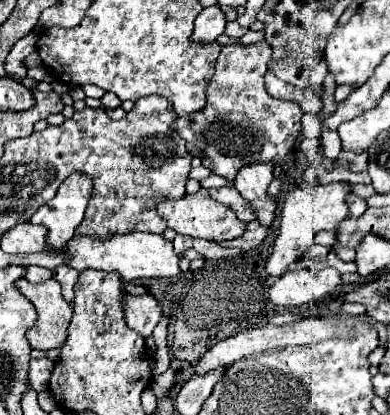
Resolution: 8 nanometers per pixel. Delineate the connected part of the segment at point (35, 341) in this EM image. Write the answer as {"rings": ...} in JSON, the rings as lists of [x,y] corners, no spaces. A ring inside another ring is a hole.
{"rings":[[[18,279],[16,287],[38,311],[38,323],[28,331],[28,343],[32,349],[48,351],[60,347],[68,337],[68,325],[72,319],[72,309],[60,293],[60,283],[48,279],[46,283],[34,285],[26,279]]]}

